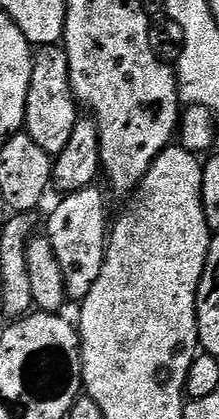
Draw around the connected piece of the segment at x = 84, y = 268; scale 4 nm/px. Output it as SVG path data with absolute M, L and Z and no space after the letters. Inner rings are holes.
M91 184L83 191L64 194L57 210L49 217L47 236L63 271L66 298L74 303L84 301L87 291L95 287L95 279L99 279L99 271L103 271L105 246L111 232L111 216L105 206L106 190L97 188Z

